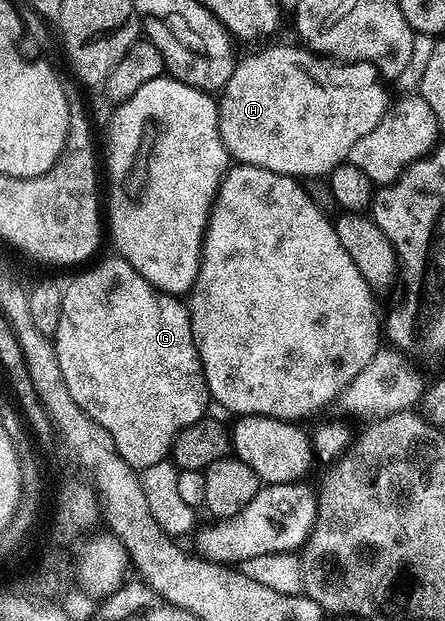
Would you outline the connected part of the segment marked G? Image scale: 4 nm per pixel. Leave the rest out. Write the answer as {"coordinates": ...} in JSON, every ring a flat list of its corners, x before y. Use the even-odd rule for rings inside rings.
{"coordinates":[[111,254,108,260,94,264,84,267,80,271,84,272,80,276,73,277,63,288,61,314,53,333,57,362,61,366,61,374,65,378,65,386,69,386,69,394,73,394,77,406,85,409,89,418,93,418,93,422,97,422,101,426,105,426,105,430,109,430,109,434,125,462,129,462,131,467,136,470,142,470,168,459,175,436,208,415,207,404,212,403,211,391,207,389,201,358,193,338,190,307,180,297,171,296,167,292,158,292,149,281,141,278,141,274,137,274,137,270,133,270,133,266,129,266,127,260,118,254]]}

